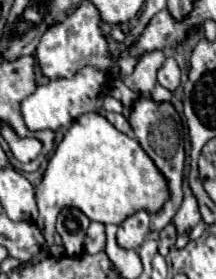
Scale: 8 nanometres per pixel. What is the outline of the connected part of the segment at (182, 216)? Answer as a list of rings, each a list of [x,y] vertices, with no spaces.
[[[188,193],[184,197],[184,201],[182,201],[180,209],[176,211],[176,215],[174,215],[172,221],[174,221],[176,229],[178,229],[178,233],[190,231],[200,221],[200,211],[198,211],[198,203],[196,203],[194,193]]]

